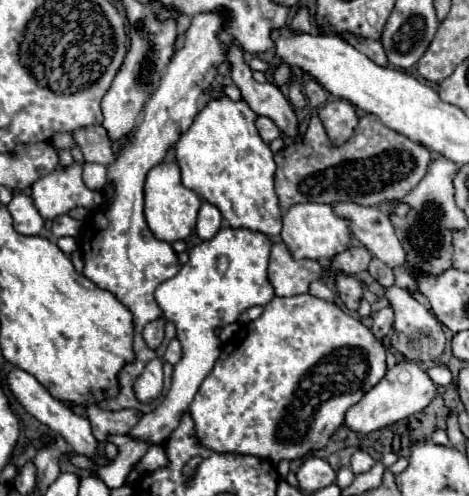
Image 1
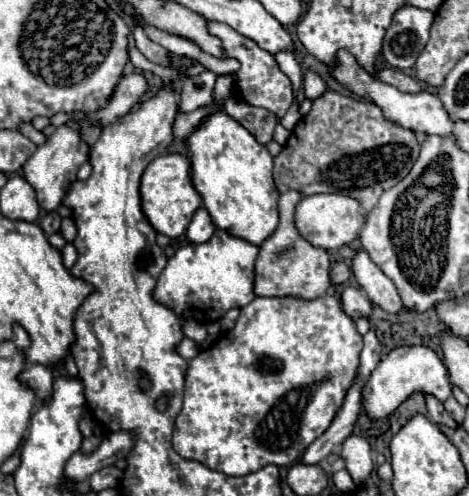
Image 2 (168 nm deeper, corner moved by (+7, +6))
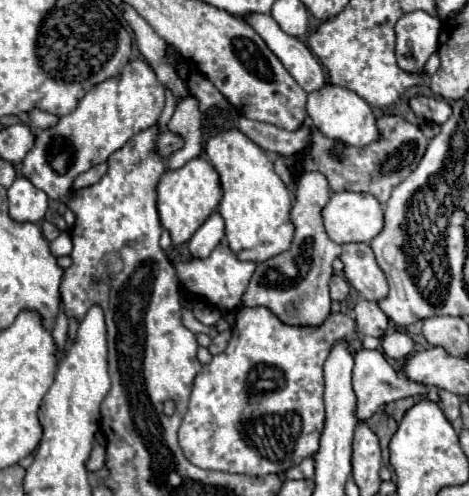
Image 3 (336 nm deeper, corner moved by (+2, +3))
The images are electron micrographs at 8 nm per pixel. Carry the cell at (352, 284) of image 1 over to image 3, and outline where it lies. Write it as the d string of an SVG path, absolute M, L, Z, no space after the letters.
M358 301L354 307L354 317L356 317L356 329L358 335L372 335L372 337L382 337L388 329L388 317L386 313L378 307L374 301Z

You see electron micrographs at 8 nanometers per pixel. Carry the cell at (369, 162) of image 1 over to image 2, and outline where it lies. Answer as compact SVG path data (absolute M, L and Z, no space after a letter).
M337 92L313 100L311 112L297 122L281 154L275 156L273 176L279 192L299 190L305 196L333 192L361 202L363 210L375 208L379 196L403 180L419 156L415 132L383 116L373 102L357 102Z

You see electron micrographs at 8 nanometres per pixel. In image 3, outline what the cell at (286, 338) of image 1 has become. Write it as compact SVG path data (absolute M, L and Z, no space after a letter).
M242 307L236 311L236 325L232 339L224 353L214 355L210 363L194 379L188 411L178 431L178 443L190 463L200 469L268 475L282 473L298 465L302 459L314 455L320 445L324 429L324 379L322 365L338 341L348 343L354 355L362 349L362 339L352 317L344 313L330 313L322 325L286 325L266 307Z

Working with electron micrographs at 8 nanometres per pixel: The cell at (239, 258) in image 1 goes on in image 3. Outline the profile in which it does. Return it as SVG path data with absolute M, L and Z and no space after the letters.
M222 241L220 245L216 245L216 249L206 257L206 259L190 259L190 261L180 261L174 265L180 285L186 293L204 297L204 301L216 309L226 309L226 311L238 311L244 301L244 293L246 287L250 283L250 277L256 271L256 263L254 261L240 261L234 251Z

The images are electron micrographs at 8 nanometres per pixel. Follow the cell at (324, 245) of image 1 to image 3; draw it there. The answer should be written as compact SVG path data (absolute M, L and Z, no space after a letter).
M334 193L330 201L322 209L322 219L324 219L324 229L328 237L338 243L368 243L372 241L380 231L382 231L382 205L372 197L372 195L362 195L362 193Z

